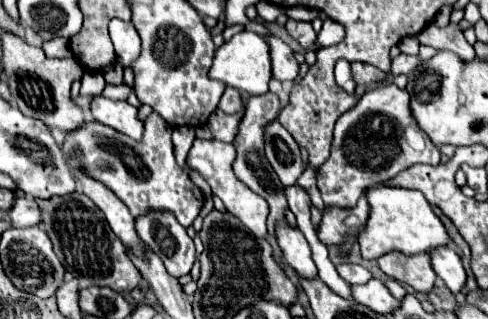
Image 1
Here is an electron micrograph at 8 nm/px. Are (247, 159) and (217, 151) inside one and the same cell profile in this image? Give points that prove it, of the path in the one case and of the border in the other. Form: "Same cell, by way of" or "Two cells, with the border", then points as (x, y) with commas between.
Two cells, with the border (233, 143), (237, 152), (236, 159), (232, 164), (234, 174), (252, 192), (259, 194), (268, 202), (268, 219)

